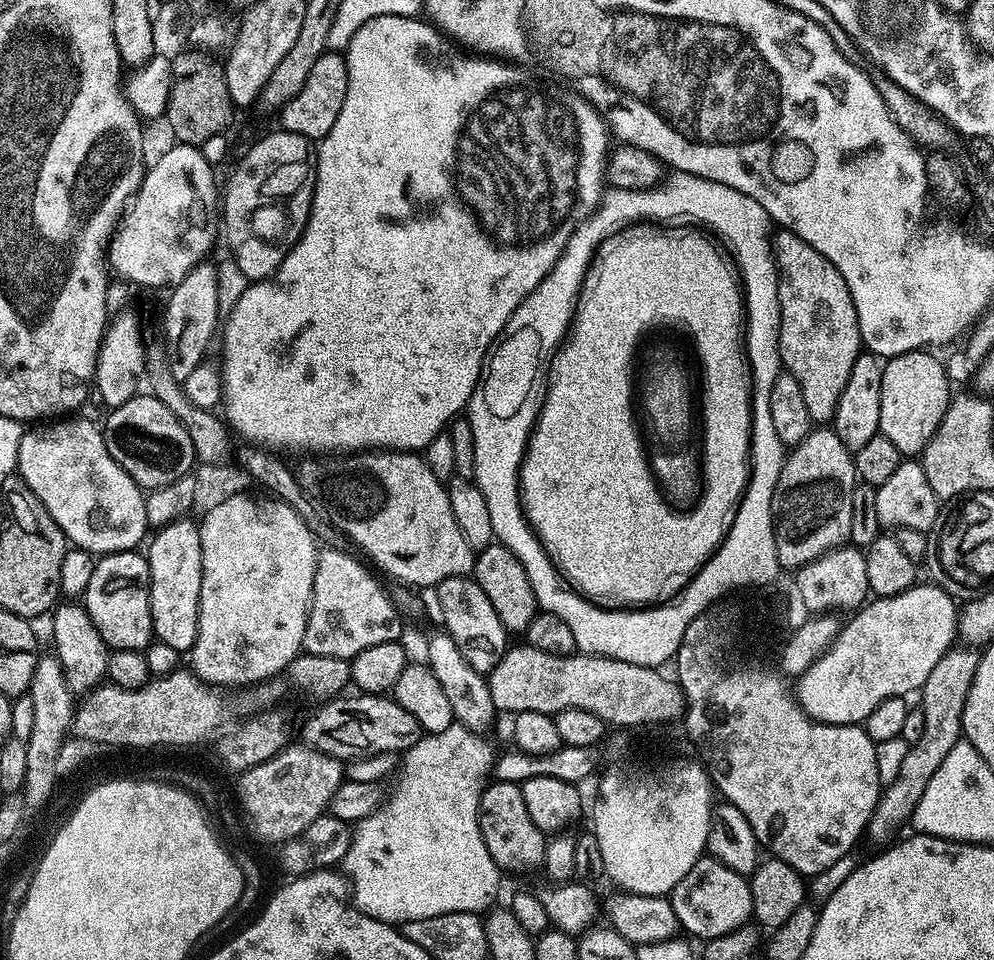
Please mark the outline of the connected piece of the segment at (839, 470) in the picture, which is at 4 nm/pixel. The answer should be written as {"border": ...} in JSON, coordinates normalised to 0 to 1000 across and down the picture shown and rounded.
{"border":[[[821,444],[807,460],[803,460],[790,474],[787,494],[779,510],[777,541],[779,543],[779,565],[786,593],[800,594],[808,588],[819,585],[836,571],[846,570],[855,556],[855,519],[863,503],[861,480],[858,472],[833,444]]]}

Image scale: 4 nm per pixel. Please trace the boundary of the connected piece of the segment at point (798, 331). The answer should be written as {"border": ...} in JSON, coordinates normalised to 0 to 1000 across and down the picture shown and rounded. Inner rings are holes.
{"border":[[[782,241],[776,247],[777,267],[781,271],[783,285],[783,319],[785,320],[785,378],[788,386],[799,390],[803,394],[803,402],[807,405],[811,427],[815,428],[818,441],[834,441],[841,432],[842,415],[851,402],[851,394],[859,383],[859,377],[866,369],[867,355],[863,327],[859,323],[859,315],[855,310],[855,302],[843,285],[843,281],[819,256],[807,252],[803,244]]]}

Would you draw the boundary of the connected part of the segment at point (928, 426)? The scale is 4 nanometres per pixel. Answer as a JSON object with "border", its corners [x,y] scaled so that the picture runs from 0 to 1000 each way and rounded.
{"border":[[[934,365],[892,372],[887,390],[887,431],[884,453],[895,456],[907,473],[929,472],[944,446],[956,416],[951,376]]]}

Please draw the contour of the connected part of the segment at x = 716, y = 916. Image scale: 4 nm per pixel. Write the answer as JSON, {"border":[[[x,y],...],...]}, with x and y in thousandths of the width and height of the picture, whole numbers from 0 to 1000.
{"border":[[[711,890],[705,892],[702,898],[698,898],[694,910],[690,910],[690,915],[686,915],[686,919],[676,925],[674,936],[681,964],[687,970],[689,967],[693,976],[701,975],[701,980],[704,981],[734,973],[734,969],[740,969],[742,965],[758,957],[756,920],[738,906],[734,906],[734,902]]]}

